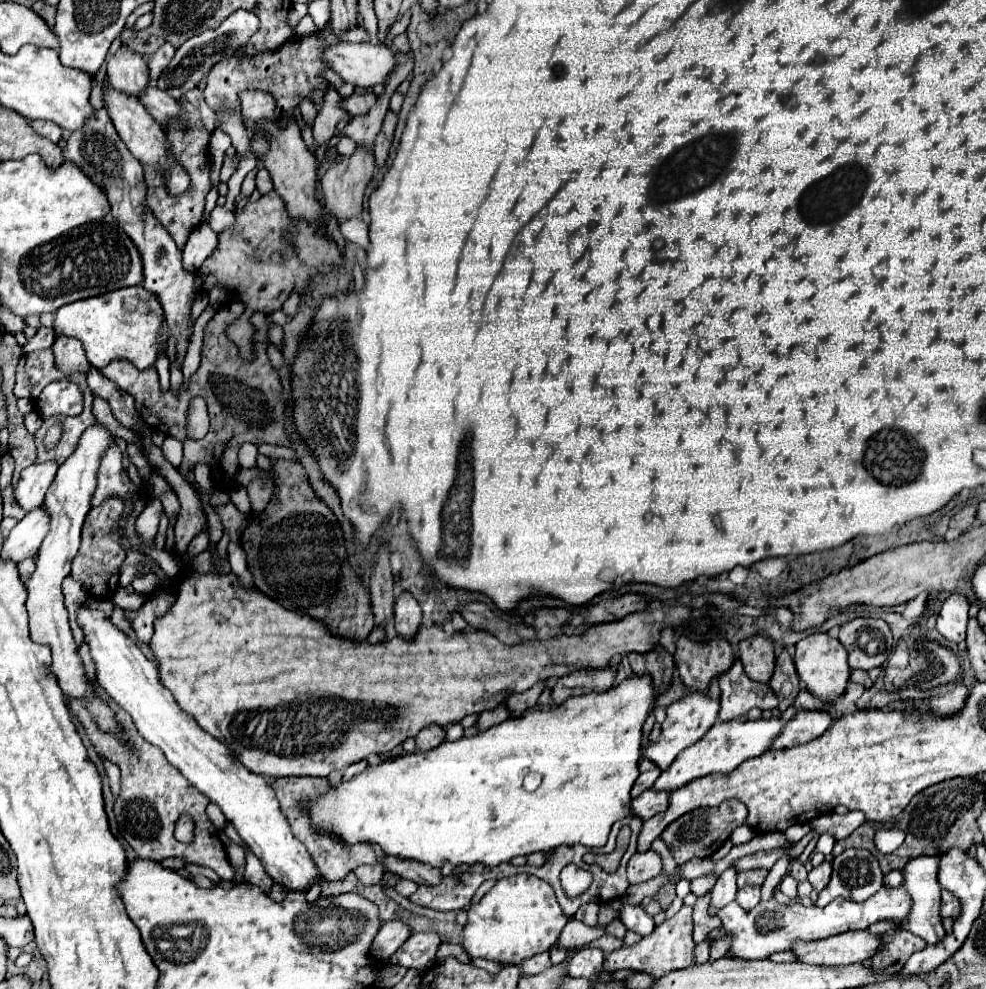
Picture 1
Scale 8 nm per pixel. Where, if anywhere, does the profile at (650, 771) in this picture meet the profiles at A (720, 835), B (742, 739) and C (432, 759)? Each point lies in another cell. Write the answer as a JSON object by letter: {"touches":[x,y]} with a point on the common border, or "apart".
{"A":"apart","B":{"touches":[656,779]},"C":{"touches":[636,778]}}

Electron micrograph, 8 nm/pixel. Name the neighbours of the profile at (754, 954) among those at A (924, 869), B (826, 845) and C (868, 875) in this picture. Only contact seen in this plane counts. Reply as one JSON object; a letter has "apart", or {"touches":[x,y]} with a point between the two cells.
{"A":{"touches":[910,903]},"B":"apart","C":{"touches":[849,899]}}

